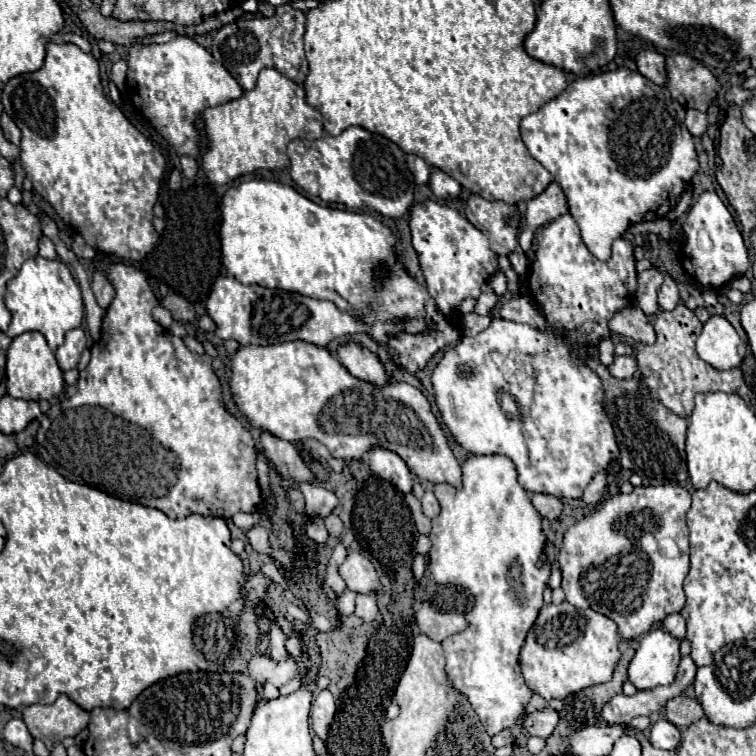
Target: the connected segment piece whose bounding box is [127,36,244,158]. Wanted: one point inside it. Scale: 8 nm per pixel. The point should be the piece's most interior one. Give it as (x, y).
(171, 83)

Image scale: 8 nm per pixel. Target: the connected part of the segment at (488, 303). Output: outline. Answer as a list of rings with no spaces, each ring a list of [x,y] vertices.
[[[496,294],[480,296],[480,298],[478,298],[478,304],[476,304],[476,308],[474,308],[474,312],[476,312],[476,314],[482,314],[482,316],[490,314],[490,310],[492,310],[492,308],[494,308],[494,304],[496,304],[496,300],[498,300],[498,296],[496,296]]]

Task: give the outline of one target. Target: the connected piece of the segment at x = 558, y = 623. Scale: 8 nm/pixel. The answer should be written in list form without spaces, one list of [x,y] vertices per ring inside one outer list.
[[[568,602],[558,606],[542,606],[534,626],[530,628],[520,650],[520,668],[526,686],[540,694],[546,702],[552,698],[566,698],[572,692],[584,690],[592,684],[602,684],[612,678],[614,666],[620,658],[616,624],[590,608],[578,610]]]

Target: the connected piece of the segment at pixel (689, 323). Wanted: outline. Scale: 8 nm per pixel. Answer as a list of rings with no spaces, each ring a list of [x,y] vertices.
[[[678,304],[672,312],[660,312],[654,322],[656,330],[656,344],[636,344],[636,360],[638,360],[638,372],[642,374],[648,388],[658,396],[658,400],[672,410],[678,416],[688,418],[694,410],[694,396],[696,394],[710,394],[710,392],[726,392],[734,394],[738,386],[742,384],[742,372],[740,368],[734,370],[716,370],[708,366],[704,360],[698,358],[694,350],[694,342],[702,330],[702,322],[694,316],[692,310],[688,310],[684,304]]]

